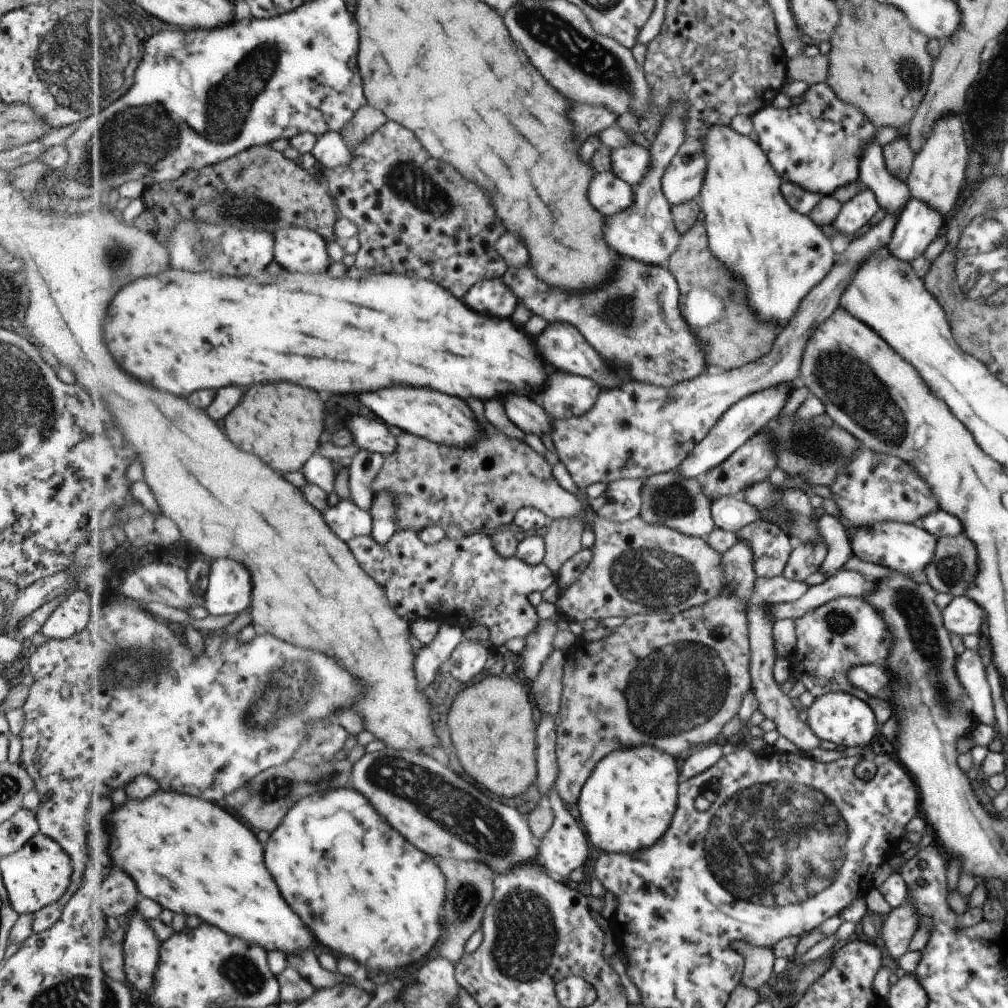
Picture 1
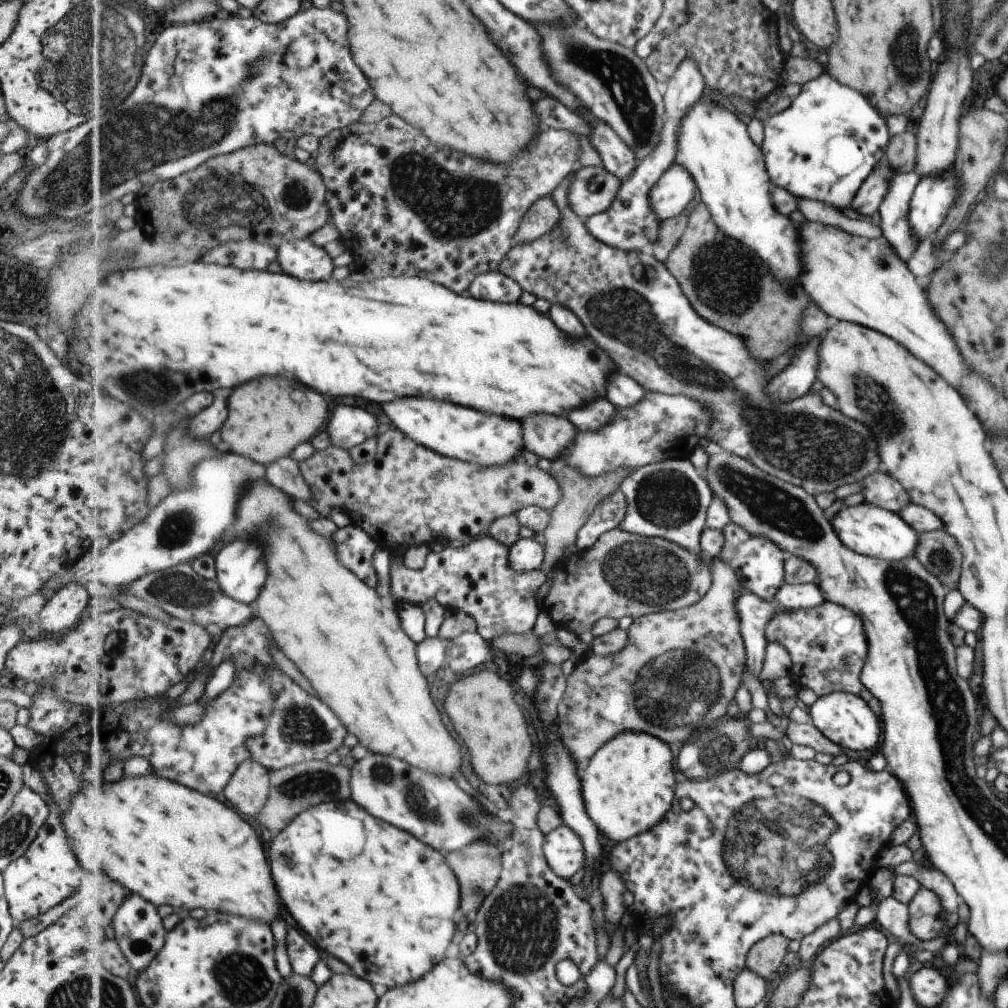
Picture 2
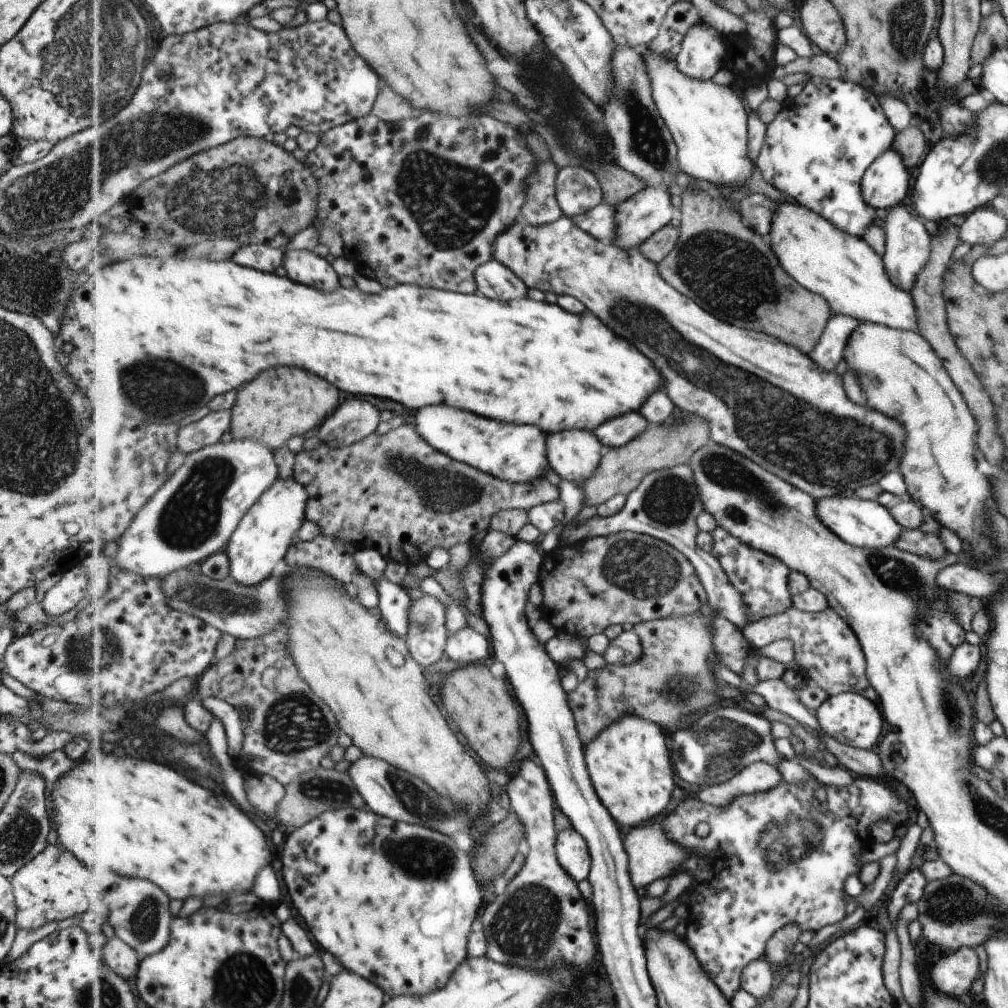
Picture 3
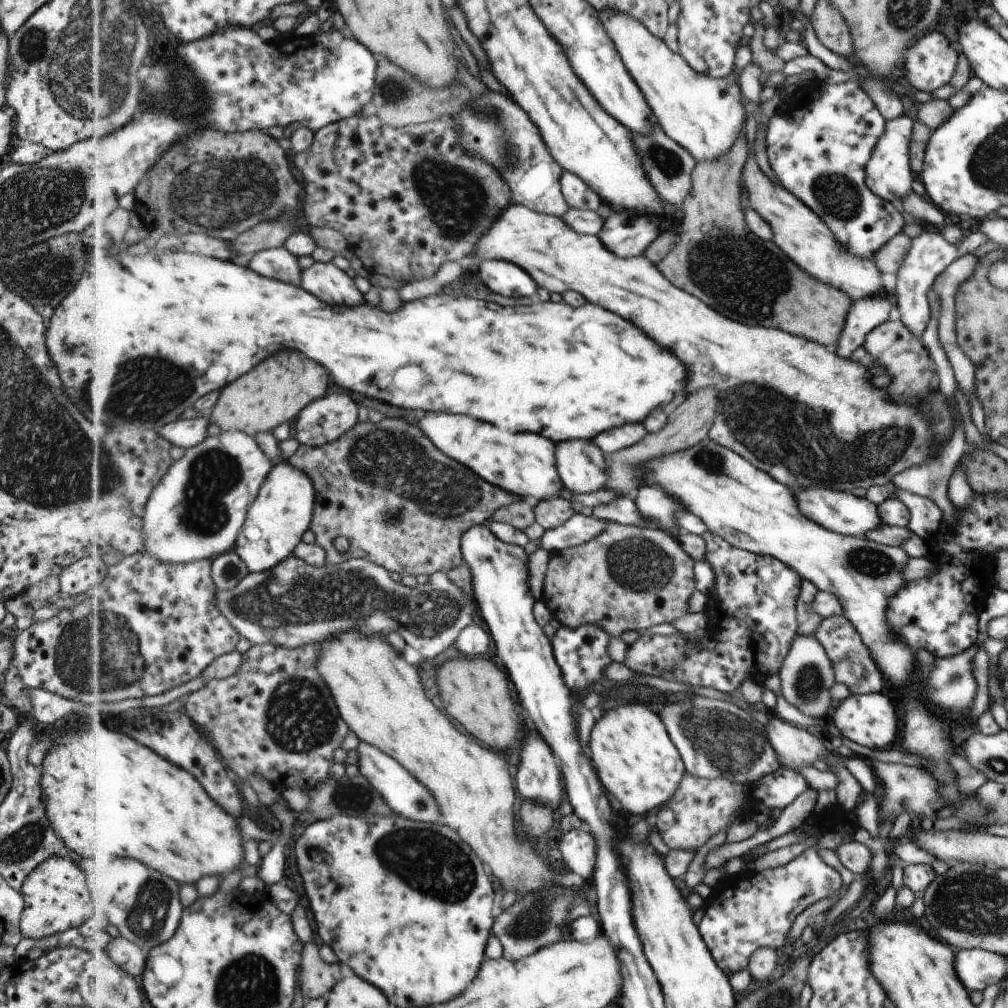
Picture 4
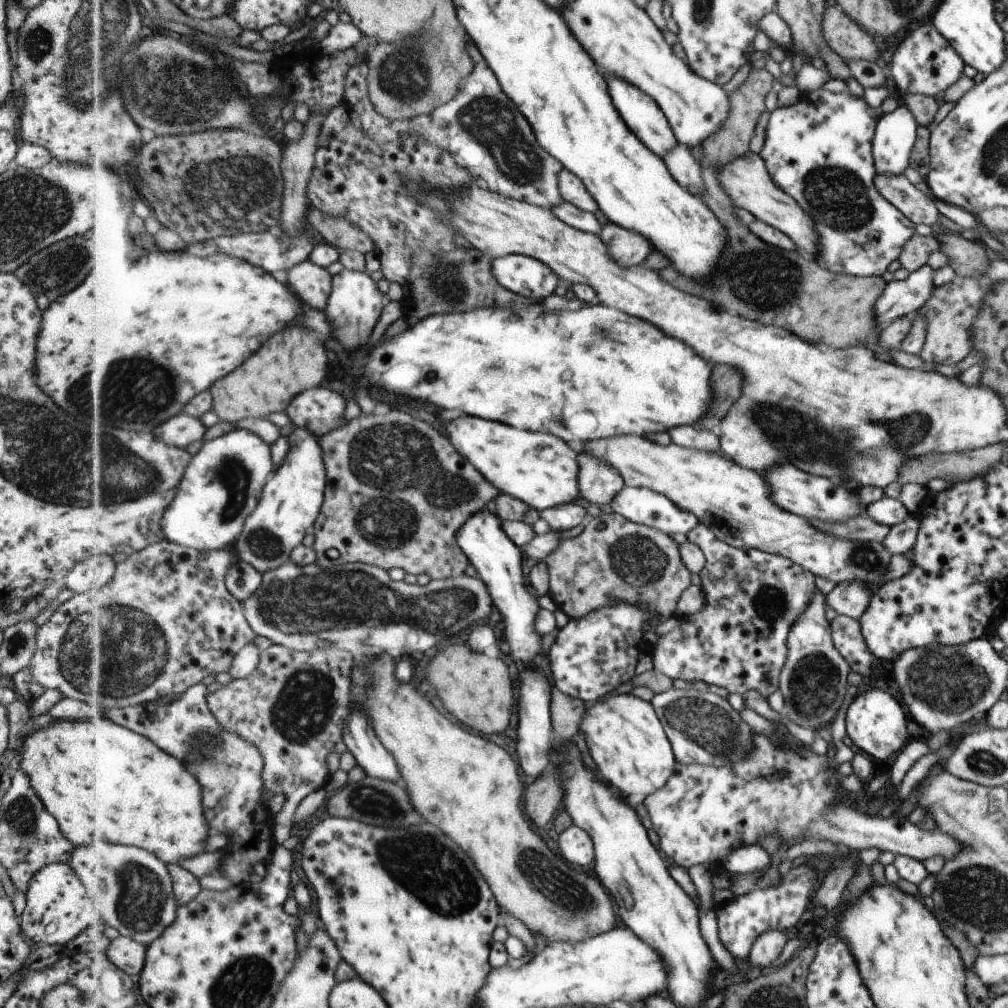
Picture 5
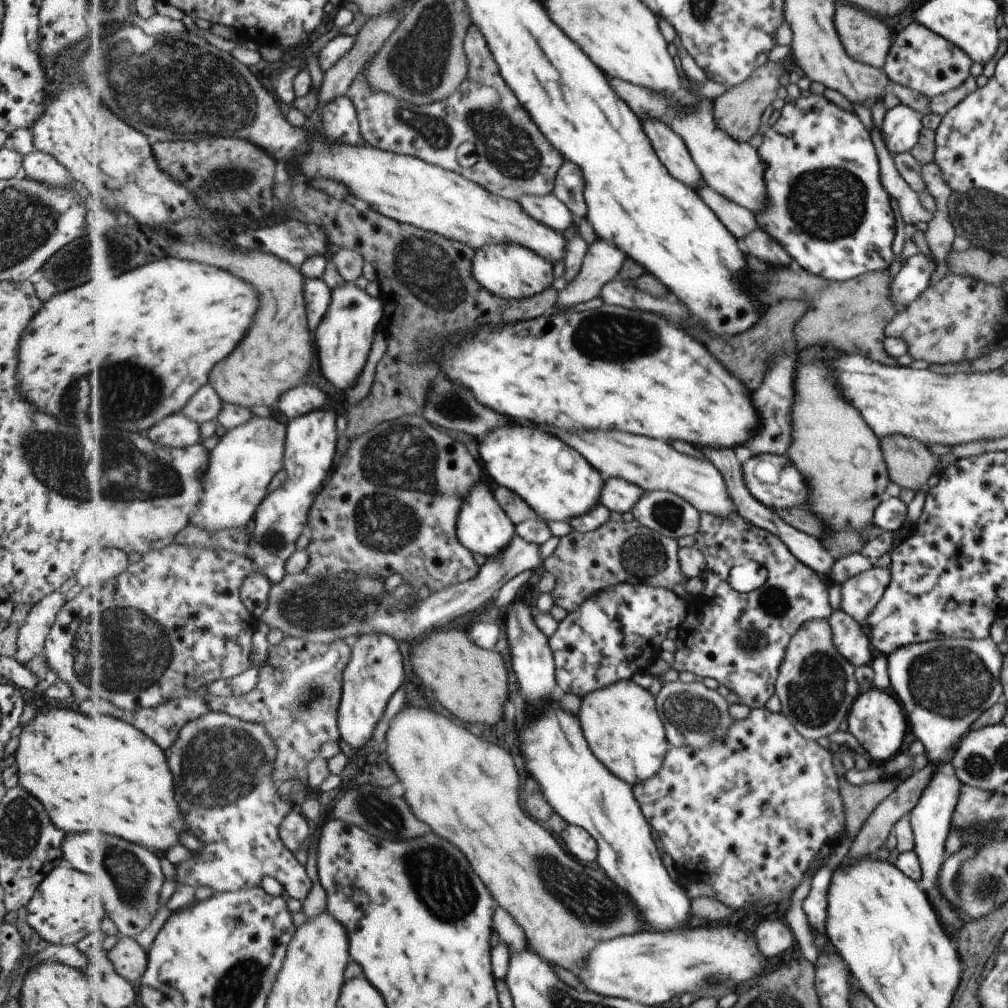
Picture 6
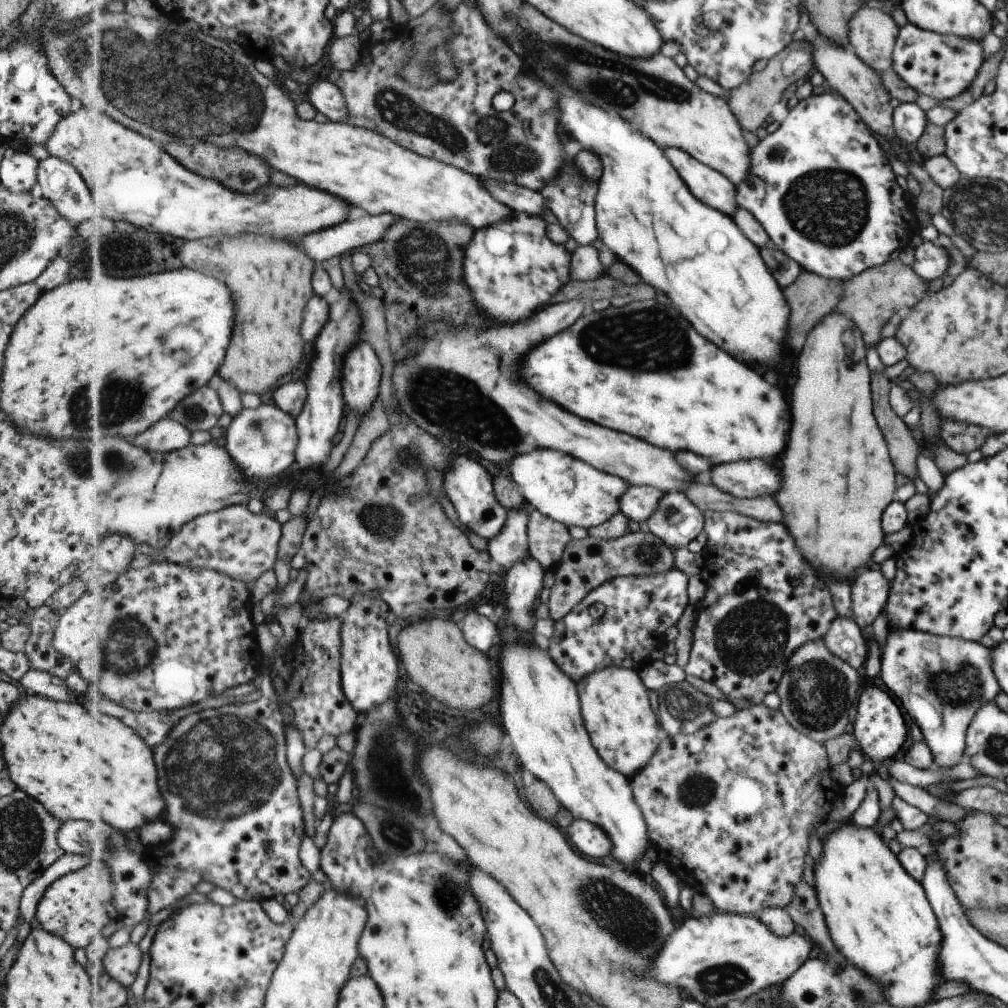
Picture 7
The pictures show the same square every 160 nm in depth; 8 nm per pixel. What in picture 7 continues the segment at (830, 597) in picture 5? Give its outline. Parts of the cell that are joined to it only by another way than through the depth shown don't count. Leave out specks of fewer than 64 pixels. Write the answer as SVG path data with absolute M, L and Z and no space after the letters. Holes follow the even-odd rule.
M880 570L861 571L849 584L852 619L865 630L884 608L890 586Z

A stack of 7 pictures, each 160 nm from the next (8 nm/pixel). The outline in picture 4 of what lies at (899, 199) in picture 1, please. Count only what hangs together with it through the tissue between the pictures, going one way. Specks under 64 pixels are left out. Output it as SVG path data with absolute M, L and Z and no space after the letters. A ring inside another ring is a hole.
M925 227L923 233L916 238L912 238L910 249L904 258L904 263L896 272L896 281L893 294L896 296L900 320L903 325L920 339L927 322L929 322L929 302L927 292L932 288L933 281L941 274L951 262L953 262L959 252L955 244L947 243L935 229Z

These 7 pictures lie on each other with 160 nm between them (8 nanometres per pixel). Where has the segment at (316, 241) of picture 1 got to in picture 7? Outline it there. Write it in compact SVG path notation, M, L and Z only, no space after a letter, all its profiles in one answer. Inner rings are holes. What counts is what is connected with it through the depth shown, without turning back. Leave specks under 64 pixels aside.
M360 339L358 345L351 349L351 352L348 352L348 355L344 358L342 385L347 409L352 409L362 415L361 419L369 414L373 404L377 402L381 378L383 378L383 368L381 368L379 356L371 348L371 344Z

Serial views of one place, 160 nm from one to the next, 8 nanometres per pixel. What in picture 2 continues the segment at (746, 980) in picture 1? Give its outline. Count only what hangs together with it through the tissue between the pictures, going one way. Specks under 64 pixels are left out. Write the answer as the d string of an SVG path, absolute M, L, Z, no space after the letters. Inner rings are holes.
M769 934L755 942L755 946L747 954L747 968L756 972L764 980L779 968L789 940L781 934Z

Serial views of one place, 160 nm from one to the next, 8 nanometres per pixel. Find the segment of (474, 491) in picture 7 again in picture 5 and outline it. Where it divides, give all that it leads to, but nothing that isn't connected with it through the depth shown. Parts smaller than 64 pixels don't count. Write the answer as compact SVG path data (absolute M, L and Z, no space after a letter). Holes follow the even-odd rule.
M487 509L477 512L459 530L458 544L476 571L479 572L483 582L487 584L494 606L501 612L501 616L507 624L507 638L513 648L513 654L521 662L535 662L537 658L541 658L543 654L541 652L541 638L543 636L535 628L540 610L539 604L537 604L538 598L527 590L523 581L525 578L523 576L524 550L507 536L507 532L503 530L502 519Z

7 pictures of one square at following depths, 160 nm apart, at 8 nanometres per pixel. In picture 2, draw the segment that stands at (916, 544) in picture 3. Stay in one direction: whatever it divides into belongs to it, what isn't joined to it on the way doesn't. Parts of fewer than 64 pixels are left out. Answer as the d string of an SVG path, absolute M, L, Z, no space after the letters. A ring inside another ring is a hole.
M942 528L918 536L914 557L949 589L955 589L962 559L958 544Z

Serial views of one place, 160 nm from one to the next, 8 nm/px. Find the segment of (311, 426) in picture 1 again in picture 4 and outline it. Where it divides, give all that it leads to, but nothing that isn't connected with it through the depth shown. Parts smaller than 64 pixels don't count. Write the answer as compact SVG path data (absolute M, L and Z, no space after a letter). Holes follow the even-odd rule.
M279 352L279 356L271 356L259 364L255 372L241 376L241 380L223 388L217 402L219 406L211 410L211 422L222 431L251 432L254 437L257 432L273 432L280 424L294 424L307 404L327 394L329 384L331 376L319 362L309 360L301 352Z

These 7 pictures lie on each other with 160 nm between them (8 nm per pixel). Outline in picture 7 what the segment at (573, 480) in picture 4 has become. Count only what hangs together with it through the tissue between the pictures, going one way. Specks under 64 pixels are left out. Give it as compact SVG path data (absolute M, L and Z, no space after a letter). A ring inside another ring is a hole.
M631 487L621 499L621 510L630 520L647 523L667 493L655 487Z

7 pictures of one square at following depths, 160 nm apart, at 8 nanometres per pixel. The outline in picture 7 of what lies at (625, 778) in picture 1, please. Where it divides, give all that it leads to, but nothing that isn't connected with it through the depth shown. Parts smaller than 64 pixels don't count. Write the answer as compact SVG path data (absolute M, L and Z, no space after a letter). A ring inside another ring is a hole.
M607 667L602 671L595 671L595 676L587 675L579 682L579 694L583 702L583 718L587 720L587 730L591 734L591 740L595 740L595 748L599 748L599 754L611 768L623 773L626 777L633 779L639 771L649 766L650 760L654 758L663 738L667 736L661 726L661 720L655 716L649 700L649 690L641 682L638 672L633 669L618 667Z

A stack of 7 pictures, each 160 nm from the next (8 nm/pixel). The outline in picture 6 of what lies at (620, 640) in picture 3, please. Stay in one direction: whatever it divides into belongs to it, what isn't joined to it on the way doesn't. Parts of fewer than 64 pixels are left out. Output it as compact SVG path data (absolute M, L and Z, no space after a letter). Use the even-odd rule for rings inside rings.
M702 512L700 525L695 536L696 546L704 552L708 562L705 589L701 595L705 600L701 604L702 618L696 620L690 616L677 630L675 660L671 661L671 667L677 672L690 671L701 678L715 678L718 684L723 684L734 692L741 703L758 709L765 706L766 700L774 694L774 684L791 636L804 622L813 619L827 620L831 614L832 609L827 603L830 584L794 557L778 536L756 527L741 515L720 517L715 513ZM751 559L764 566L766 581L752 593L739 593L731 584L732 568Z

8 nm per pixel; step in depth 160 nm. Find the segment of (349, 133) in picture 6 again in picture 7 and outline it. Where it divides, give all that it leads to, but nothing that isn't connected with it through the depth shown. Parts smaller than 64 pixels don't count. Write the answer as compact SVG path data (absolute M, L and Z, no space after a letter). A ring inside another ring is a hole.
M328 78L311 84L306 88L309 101L329 120L346 122L349 112L342 89Z

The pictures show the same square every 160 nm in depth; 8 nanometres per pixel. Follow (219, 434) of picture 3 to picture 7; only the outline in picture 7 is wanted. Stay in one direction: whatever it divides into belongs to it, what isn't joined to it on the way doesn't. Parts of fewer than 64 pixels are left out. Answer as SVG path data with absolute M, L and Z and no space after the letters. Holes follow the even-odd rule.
M173 416L162 418L149 430L139 434L133 444L149 452L172 453L192 444L192 432L177 422Z

